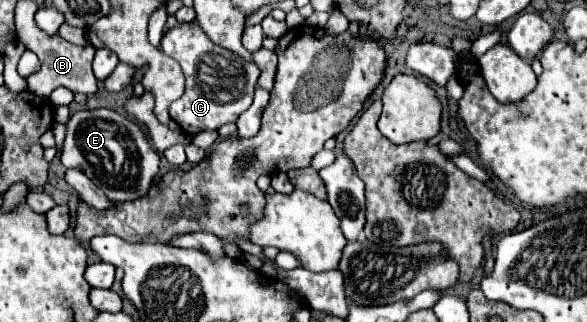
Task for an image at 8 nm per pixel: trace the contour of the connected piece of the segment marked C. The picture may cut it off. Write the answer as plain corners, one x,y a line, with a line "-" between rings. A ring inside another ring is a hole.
182,24
170,28
162,36
162,52
174,58
186,76
184,94
172,102
170,116
186,134
198,134
202,130
218,130
226,122
236,122
238,116
252,104
260,68
254,62
216,46
200,26

